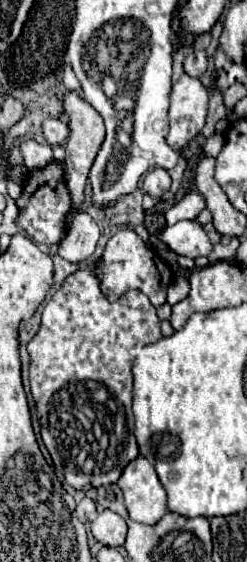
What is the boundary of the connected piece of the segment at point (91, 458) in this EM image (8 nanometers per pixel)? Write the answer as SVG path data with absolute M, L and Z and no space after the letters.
M88 263L88 265L80 267L78 271L74 271L72 275L68 275L64 279L64 283L60 285L60 289L46 303L46 307L42 311L40 331L28 343L28 353L30 353L30 359L32 359L32 363L30 363L30 387L32 387L32 397L36 401L36 411L38 411L40 425L42 425L42 441L44 441L46 449L52 455L56 471L60 471L64 475L64 479L74 489L112 485L112 483L118 481L118 477L122 475L124 467L132 459L138 457L138 445L136 445L136 439L134 439L134 415L132 415L132 361L136 357L136 349L138 347L144 347L148 343L156 343L160 337L162 337L160 335L160 319L158 319L156 309L152 307L150 299L142 291L128 291L116 303L110 303L104 297L104 293L100 291L100 279L94 275L94 263Z

